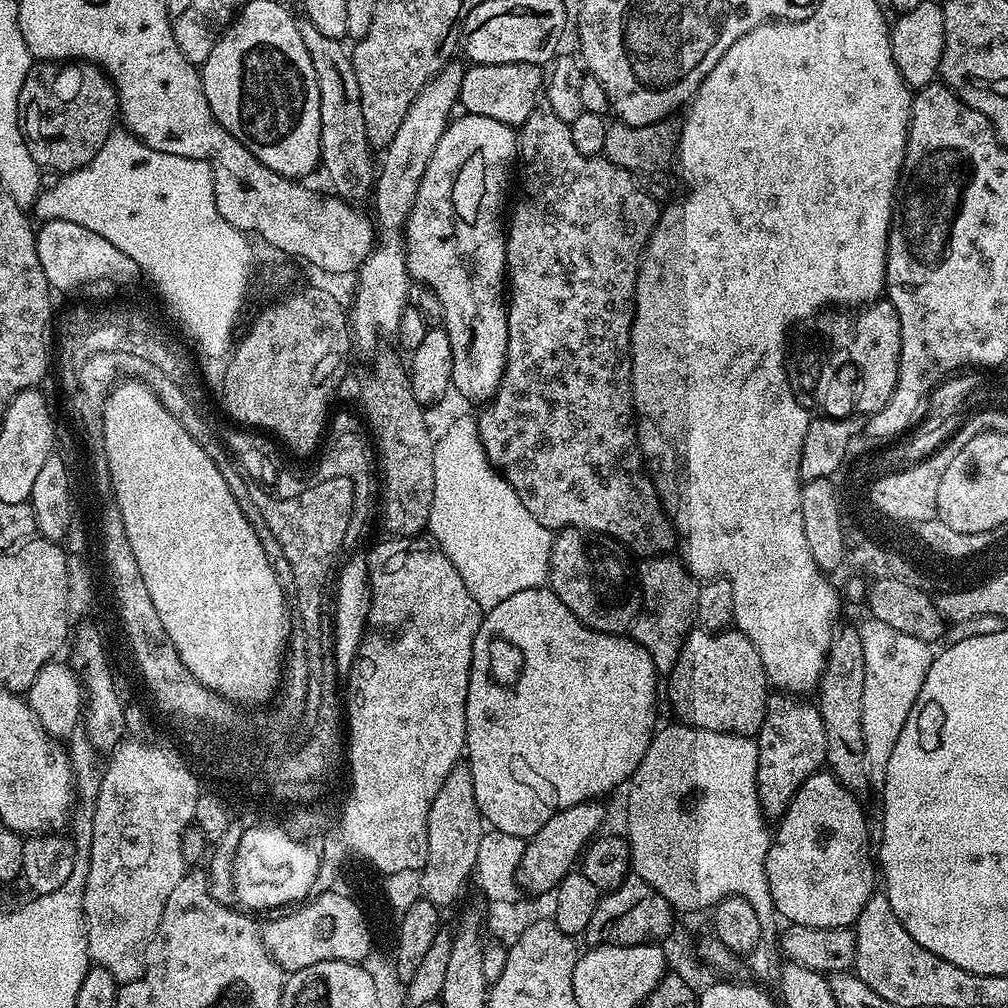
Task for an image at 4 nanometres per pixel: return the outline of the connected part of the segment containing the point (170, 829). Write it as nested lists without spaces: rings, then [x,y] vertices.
[[[136,745],[117,752],[104,787],[98,790],[90,874],[84,891],[84,929],[91,963],[110,970],[117,985],[134,982],[144,972],[144,955],[154,930],[158,930],[158,922],[162,922],[166,898],[170,898],[170,890],[184,877],[186,868],[180,862],[179,832],[192,815],[194,800],[191,776],[175,768],[160,753]]]

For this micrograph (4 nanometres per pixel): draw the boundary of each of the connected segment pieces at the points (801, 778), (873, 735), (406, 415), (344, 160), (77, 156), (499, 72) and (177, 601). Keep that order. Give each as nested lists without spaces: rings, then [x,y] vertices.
[[[796,694],[769,695],[764,721],[760,731],[756,733],[756,796],[760,799],[760,808],[765,817],[779,818],[790,806],[794,794],[815,772],[821,771],[826,764],[826,730],[822,726],[820,709],[808,698]]]
[[[865,619],[865,624],[859,625],[860,637],[862,638],[862,655],[866,658],[866,686],[862,686],[862,742],[866,742],[866,766],[868,767],[868,782],[872,786],[883,785],[886,778],[886,765],[890,762],[890,753],[894,746],[898,746],[898,734],[902,734],[902,726],[906,726],[906,718],[910,718],[910,710],[914,710],[914,702],[918,698],[918,690],[922,690],[922,682],[926,682],[926,674],[930,670],[934,659],[929,641],[914,638],[914,634],[902,634],[902,630],[894,630],[894,626],[886,626],[881,620]]]
[[[380,356],[372,373],[364,380],[360,388],[360,400],[364,403],[364,412],[368,415],[366,424],[372,427],[372,436],[376,439],[376,448],[380,451],[378,468],[384,471],[384,524],[396,538],[416,538],[427,529],[430,518],[430,506],[434,506],[434,432],[428,429],[424,421],[425,409],[414,398],[414,390],[408,381],[409,373],[392,356]]]
[[[306,18],[299,21],[300,37],[306,42],[306,54],[310,54],[310,62],[314,65],[314,74],[318,78],[318,98],[320,99],[320,164],[322,172],[328,175],[332,183],[331,191],[340,199],[350,204],[359,205],[373,195],[374,192],[374,160],[372,164],[373,149],[366,138],[366,122],[362,119],[362,98],[358,94],[358,78],[354,74],[352,57],[344,40],[326,38]]]
[[[40,62],[30,69],[26,82],[22,82],[20,111],[24,136],[34,154],[34,162],[41,169],[49,168],[57,174],[73,172],[86,166],[102,150],[102,142],[111,134],[118,116],[116,87],[103,68],[87,62]]]
[[[472,64],[464,68],[458,104],[467,115],[494,118],[494,122],[519,126],[541,103],[545,83],[545,69],[538,64]]]
[[[124,378],[111,389],[104,402],[104,442],[105,454],[108,459],[109,474],[112,476],[112,492],[120,511],[119,523],[126,530],[126,538],[130,538],[130,546],[134,550],[134,558],[138,558],[138,570],[142,570],[142,582],[146,582],[146,591],[150,594],[150,602],[154,602],[154,610],[158,610],[158,618],[162,618],[162,626],[166,626],[166,634],[170,634],[170,642],[174,642],[174,648],[182,658],[184,665],[202,686],[206,686],[211,692],[236,696],[236,700],[264,700],[268,692],[276,684],[276,672],[280,672],[280,652],[284,652],[286,632],[290,629],[288,615],[290,608],[280,584],[279,575],[274,567],[273,557],[270,555],[266,544],[260,541],[261,534],[258,528],[248,520],[230,487],[222,478],[218,468],[211,460],[210,455],[202,445],[187,433],[180,422],[166,410],[159,395],[155,396],[144,385],[140,378]]]

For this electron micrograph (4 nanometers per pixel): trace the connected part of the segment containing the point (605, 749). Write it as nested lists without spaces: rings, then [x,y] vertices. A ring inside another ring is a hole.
[[[545,586],[542,588],[531,588],[530,590],[518,590],[518,594],[510,594],[510,598],[505,598],[502,602],[498,602],[498,606],[487,609],[487,611],[483,613],[480,621],[480,629],[474,638],[472,665],[470,666],[470,678],[468,679],[468,697],[466,698],[466,765],[472,772],[474,796],[477,799],[477,806],[480,807],[480,813],[483,819],[487,821],[493,829],[501,831],[503,834],[512,834],[527,838],[533,836],[538,830],[542,830],[542,826],[546,826],[546,822],[550,822],[550,818],[554,818],[554,814],[558,814],[562,808],[585,804],[587,800],[604,798],[607,792],[614,791],[620,783],[621,787],[625,782],[631,780],[632,775],[638,770],[638,766],[642,762],[642,758],[646,754],[646,750],[650,746],[652,737],[658,728],[658,723],[656,724],[656,679],[658,679],[658,673],[654,662],[650,658],[650,654],[646,654],[646,650],[637,640],[633,640],[624,634],[599,632],[593,628],[587,628],[587,626],[552,593],[551,587]]]

